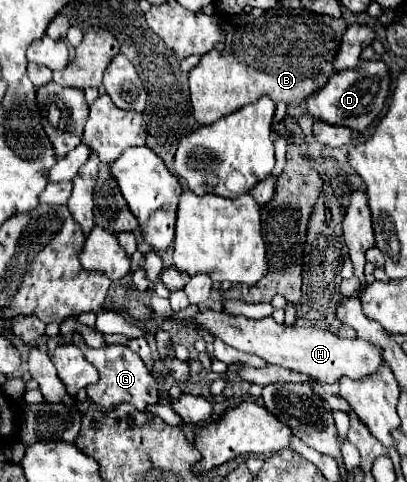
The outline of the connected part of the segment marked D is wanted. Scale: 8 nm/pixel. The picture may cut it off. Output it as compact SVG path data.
M362 60L356 68L342 70L338 74L330 76L330 82L314 94L314 98L308 98L306 106L308 112L314 118L320 118L324 122L348 126L356 132L366 132L368 126L380 116L380 112L386 106L386 98L390 94L390 68L382 60Z

